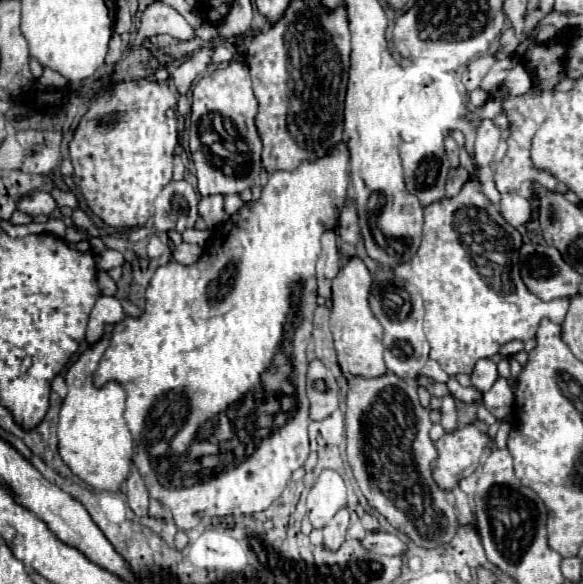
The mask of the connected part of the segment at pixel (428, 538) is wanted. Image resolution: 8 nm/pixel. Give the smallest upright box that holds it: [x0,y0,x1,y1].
[346,371,458,549]

